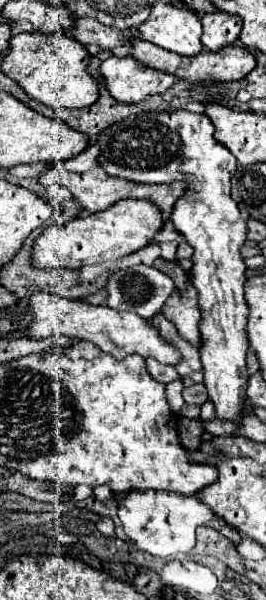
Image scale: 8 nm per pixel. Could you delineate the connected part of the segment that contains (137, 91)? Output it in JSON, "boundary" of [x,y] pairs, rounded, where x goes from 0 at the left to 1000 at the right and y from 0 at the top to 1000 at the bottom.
{"boundary":[[[492,93],[402,97],[372,110],[372,123],[410,157],[455,173],[515,173],[560,157],[613,157],[658,140],[650,123],[553,113]]]}

